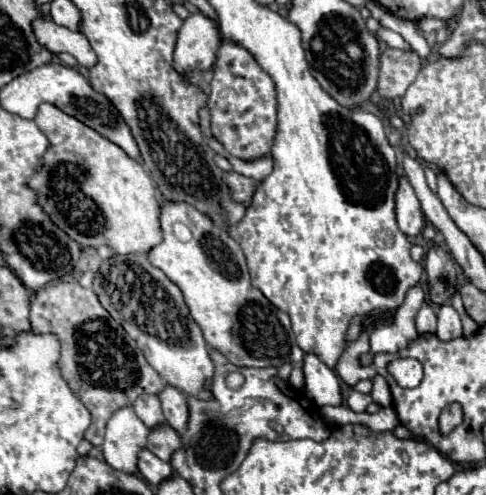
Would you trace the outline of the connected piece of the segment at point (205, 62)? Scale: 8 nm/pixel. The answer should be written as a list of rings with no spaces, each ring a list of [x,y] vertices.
[[[200,12],[184,20],[178,42],[174,50],[174,70],[178,74],[190,72],[190,68],[212,68],[216,60],[216,50],[220,46],[220,32],[214,20],[202,16]]]

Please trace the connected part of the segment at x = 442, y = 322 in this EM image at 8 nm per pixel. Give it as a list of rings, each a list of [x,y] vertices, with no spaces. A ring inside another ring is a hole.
[[[442,306],[438,312],[438,330],[436,336],[440,340],[454,340],[458,336],[462,336],[462,322],[458,312],[452,306]]]

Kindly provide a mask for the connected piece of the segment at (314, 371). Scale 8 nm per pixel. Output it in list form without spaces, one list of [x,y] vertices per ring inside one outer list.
[[[314,354],[304,356],[304,376],[306,376],[306,392],[320,406],[340,406],[342,392],[338,376]]]

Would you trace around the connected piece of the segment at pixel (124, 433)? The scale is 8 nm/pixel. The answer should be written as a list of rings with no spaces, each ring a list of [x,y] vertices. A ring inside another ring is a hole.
[[[120,408],[114,412],[106,426],[106,438],[102,444],[104,460],[120,472],[138,474],[138,452],[146,448],[150,430],[134,414],[134,410]]]

